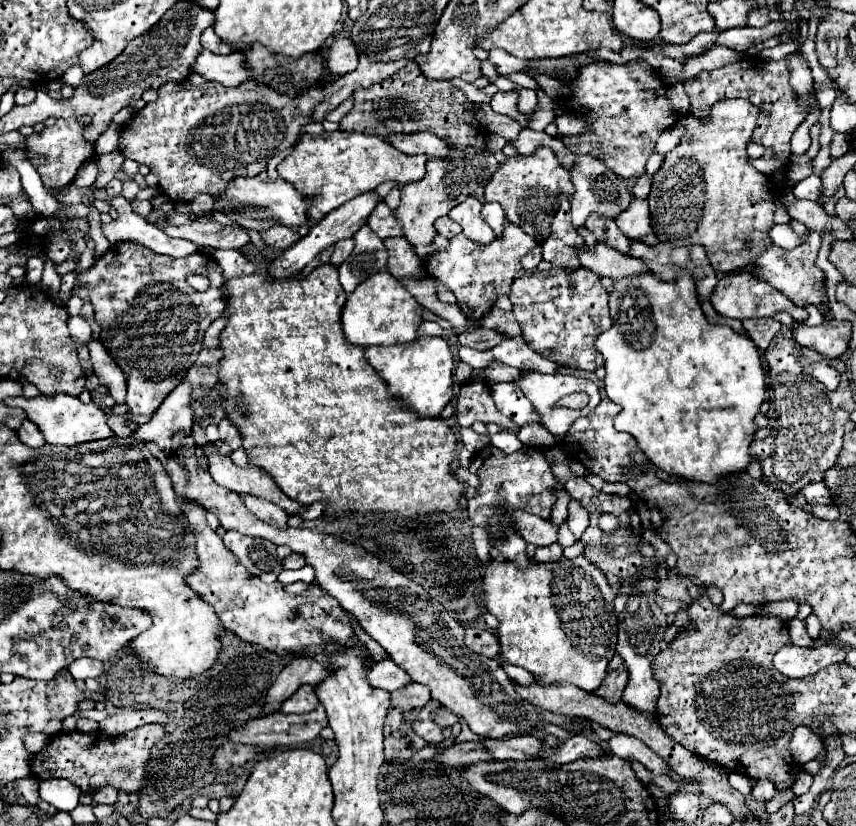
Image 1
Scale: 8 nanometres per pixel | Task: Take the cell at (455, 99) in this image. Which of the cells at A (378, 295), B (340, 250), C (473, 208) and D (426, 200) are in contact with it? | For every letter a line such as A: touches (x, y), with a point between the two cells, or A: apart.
A: apart
B: apart
C: apart
D: touches (465, 147)

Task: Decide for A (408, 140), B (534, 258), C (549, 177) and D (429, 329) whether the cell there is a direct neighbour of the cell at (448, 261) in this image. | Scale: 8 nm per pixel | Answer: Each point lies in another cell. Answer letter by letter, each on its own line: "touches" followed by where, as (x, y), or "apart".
A: apart
B: touches (523, 255)
C: touches (523, 230)
D: apart

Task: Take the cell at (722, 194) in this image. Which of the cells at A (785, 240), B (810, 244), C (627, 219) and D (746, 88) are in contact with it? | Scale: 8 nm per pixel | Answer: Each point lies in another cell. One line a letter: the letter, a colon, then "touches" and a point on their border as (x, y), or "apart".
A: touches (768, 233)
B: touches (763, 249)
C: touches (650, 220)
D: touches (733, 98)

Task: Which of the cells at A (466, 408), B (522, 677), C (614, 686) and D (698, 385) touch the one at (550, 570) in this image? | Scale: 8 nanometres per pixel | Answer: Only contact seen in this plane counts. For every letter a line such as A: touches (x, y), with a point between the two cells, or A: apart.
A: apart
B: touches (521, 667)
C: touches (600, 683)
D: apart

